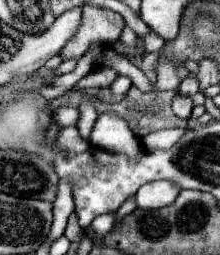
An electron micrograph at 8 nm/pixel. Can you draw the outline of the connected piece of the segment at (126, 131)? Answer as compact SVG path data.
M101 113L93 127L91 145L111 153L123 153L131 161L139 161L141 145L137 135L129 129L129 123L115 113Z

